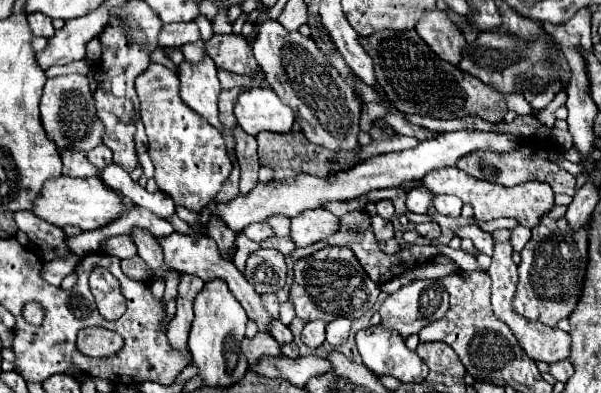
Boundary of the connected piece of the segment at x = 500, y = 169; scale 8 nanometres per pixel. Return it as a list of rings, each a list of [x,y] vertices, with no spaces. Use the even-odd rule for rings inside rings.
[[[521,145],[517,151],[511,151],[511,153],[473,151],[465,157],[461,157],[457,161],[457,167],[461,171],[465,171],[467,175],[475,177],[475,179],[483,179],[483,181],[489,181],[489,183],[505,185],[505,187],[513,187],[513,185],[519,185],[519,183],[525,183],[525,181],[543,181],[543,183],[551,185],[551,189],[555,193],[575,195],[575,177],[571,173],[559,169],[555,163],[551,163],[547,151],[535,151],[529,145]]]

